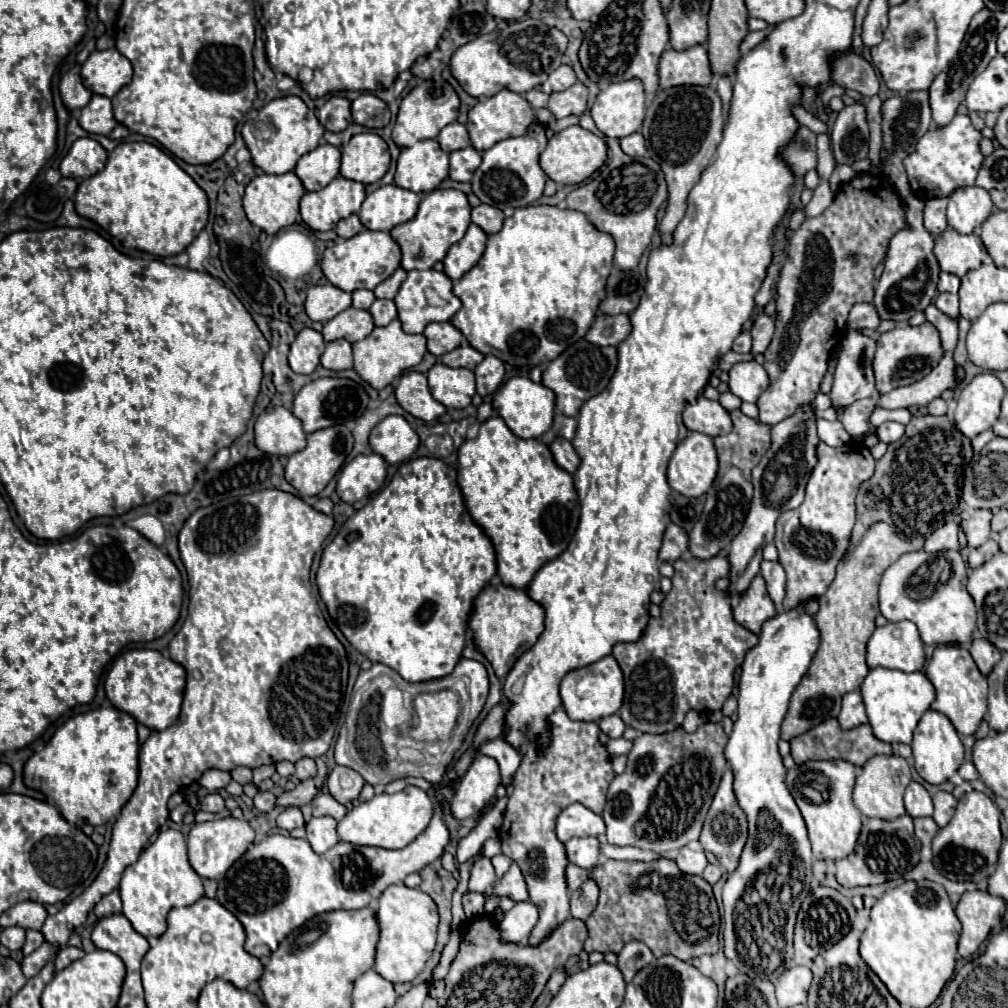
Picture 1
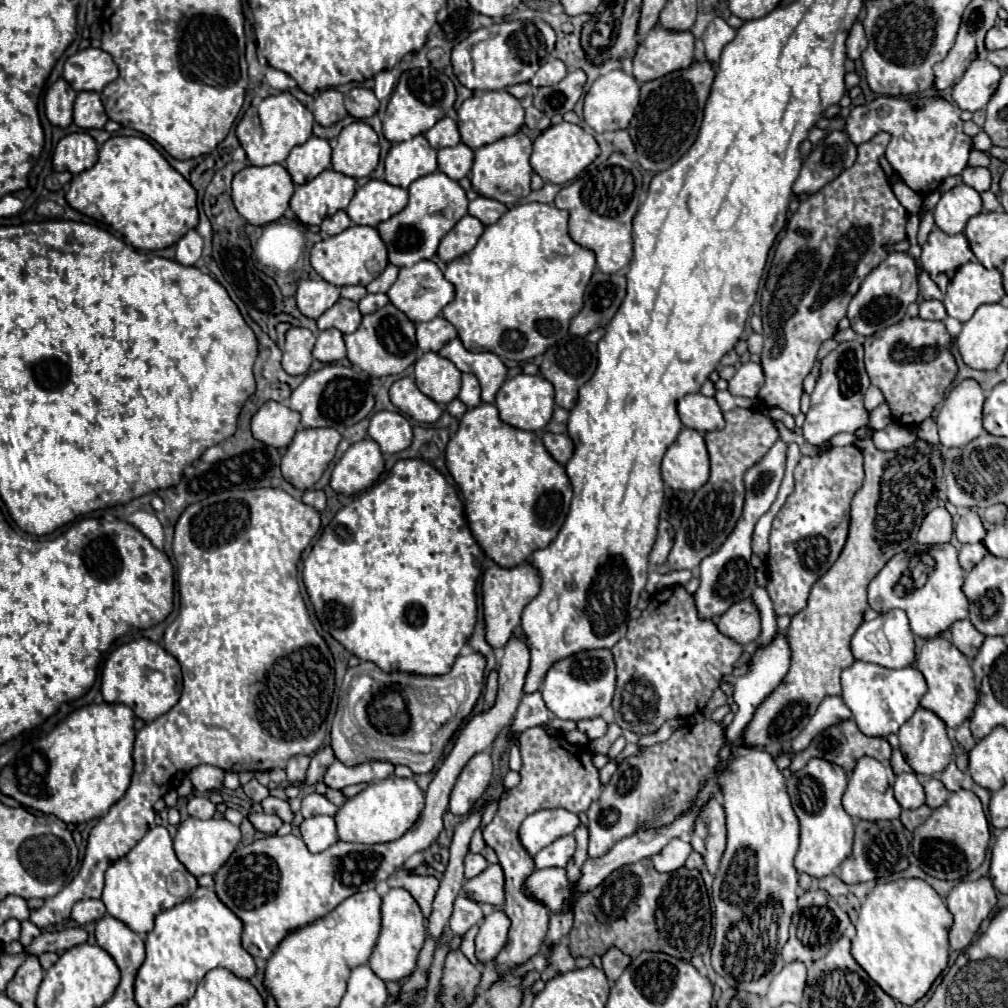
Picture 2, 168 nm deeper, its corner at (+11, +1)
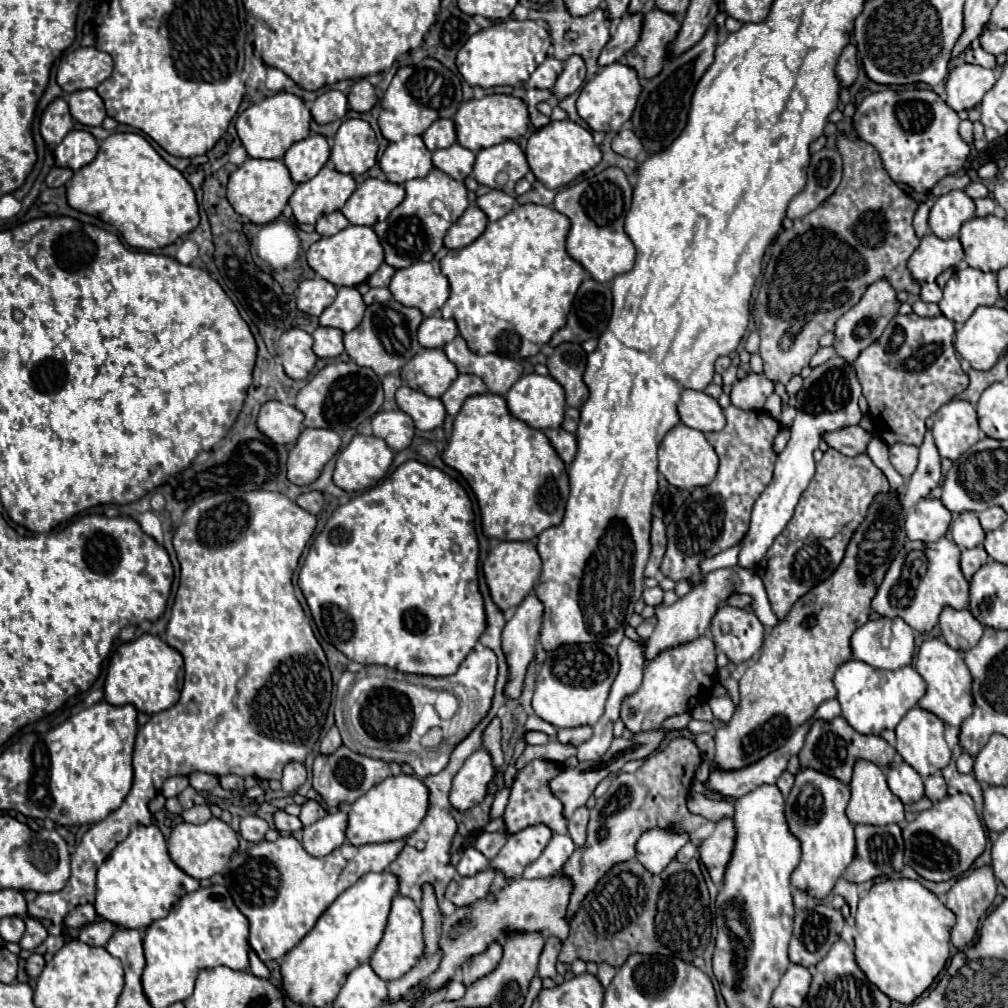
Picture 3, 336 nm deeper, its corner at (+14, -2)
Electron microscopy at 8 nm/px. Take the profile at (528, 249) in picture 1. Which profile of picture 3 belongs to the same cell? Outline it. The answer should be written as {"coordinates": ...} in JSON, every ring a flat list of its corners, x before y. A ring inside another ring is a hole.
{"coordinates":[[525,203,517,205,503,219,487,223,487,229,471,245,449,251,439,263,441,273,449,279,449,299,441,307,443,317,457,321,461,337,477,355,497,353,509,359,527,359,541,351,545,343,565,325,573,295,577,293,585,269,567,255,565,239,569,233,569,219,553,207]]}

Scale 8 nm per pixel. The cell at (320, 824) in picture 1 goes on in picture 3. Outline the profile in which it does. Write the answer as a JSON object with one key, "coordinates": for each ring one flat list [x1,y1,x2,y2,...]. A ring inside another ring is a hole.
{"coordinates":[[335,811,303,829,303,847,313,857,329,855,333,849,345,843,347,813]]}

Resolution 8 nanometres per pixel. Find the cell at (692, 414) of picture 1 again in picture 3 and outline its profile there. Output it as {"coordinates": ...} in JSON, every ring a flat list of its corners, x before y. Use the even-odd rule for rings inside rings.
{"coordinates":[[685,389,679,403,679,415,681,423,703,433,721,431,725,427,725,415,717,399,703,391]]}

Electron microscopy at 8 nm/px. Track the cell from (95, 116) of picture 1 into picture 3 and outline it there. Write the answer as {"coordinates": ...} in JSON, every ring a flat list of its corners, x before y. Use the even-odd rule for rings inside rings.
{"coordinates":[[95,89,75,91,67,95,67,103,73,119,83,125,101,125,107,115,103,99,97,95]]}

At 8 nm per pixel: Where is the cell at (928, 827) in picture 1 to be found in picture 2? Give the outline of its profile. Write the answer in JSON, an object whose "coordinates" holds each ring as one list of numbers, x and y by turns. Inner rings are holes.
{"coordinates":[[926,804,920,806,920,808,916,808,916,810,902,810,900,822,904,824,904,828,908,828,910,832,914,832,920,824,924,824,924,822,928,820,930,812,932,812,932,810,930,810]]}

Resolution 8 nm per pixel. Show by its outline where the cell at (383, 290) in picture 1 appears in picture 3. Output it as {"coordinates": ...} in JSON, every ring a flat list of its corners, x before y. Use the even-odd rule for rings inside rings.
{"coordinates":[[381,263,381,267,367,279,367,283,369,283,369,287,387,287,391,277,393,277,393,273,395,273,395,269,391,265]]}

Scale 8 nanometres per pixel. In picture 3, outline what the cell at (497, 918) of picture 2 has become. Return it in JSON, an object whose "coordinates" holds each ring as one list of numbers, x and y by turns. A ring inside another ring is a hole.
{"coordinates":[[491,943,489,951,485,951,485,955,477,955,477,959,469,959,469,963,465,963,463,971,461,971,461,981,463,985,471,985,475,981,479,981,481,977,489,975,501,961,501,945,499,943]]}

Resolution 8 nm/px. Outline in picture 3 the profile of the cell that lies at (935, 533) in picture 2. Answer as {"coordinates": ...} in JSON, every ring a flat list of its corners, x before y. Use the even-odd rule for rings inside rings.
{"coordinates":[[923,497,911,511,907,511,905,531,913,541,933,543,945,535,951,523,951,511,945,509,941,499]]}

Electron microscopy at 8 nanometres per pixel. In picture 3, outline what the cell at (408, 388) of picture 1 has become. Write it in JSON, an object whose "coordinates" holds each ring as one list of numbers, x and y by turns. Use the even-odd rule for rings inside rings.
{"coordinates":[[403,385,397,391,397,405,401,411,413,417,415,427,421,431,431,431,431,429,441,427,447,415,441,399,427,397,421,391,415,391,407,385]]}

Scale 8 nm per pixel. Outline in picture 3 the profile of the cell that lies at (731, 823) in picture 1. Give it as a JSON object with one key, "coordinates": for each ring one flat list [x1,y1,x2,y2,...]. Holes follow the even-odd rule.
{"coordinates":[[727,817,727,819,721,819,717,823,711,837,707,837,699,847,699,857,705,863,711,879,717,887,723,885,723,873,725,873,731,857,733,857,735,835,737,835,735,825]]}

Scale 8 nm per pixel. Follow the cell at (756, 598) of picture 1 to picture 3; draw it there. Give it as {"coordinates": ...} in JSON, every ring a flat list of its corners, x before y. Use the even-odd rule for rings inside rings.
{"coordinates":[[723,605,713,615,709,629,717,649,721,649,735,665,753,659,761,651,765,627,749,609]]}

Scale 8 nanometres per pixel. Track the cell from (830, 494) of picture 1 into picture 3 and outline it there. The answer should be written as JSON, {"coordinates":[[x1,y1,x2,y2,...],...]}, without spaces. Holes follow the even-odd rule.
{"coordinates":[[831,447,825,451,823,459,817,461,815,477,803,491,791,521,757,565,757,573,765,583,773,613,779,619,785,619,789,607,793,607,799,597,835,573,843,561,851,535,867,517,875,495,887,491,887,477,869,459,869,455,863,453,847,457]]}

